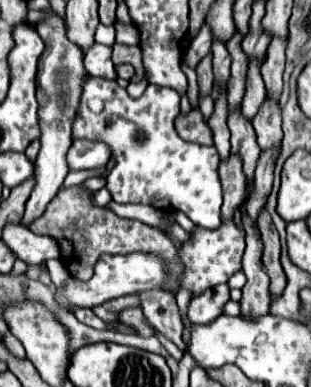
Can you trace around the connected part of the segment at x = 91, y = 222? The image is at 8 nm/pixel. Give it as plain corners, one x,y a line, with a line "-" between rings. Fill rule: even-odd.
73,185
73,187
63,187
59,193
53,197
51,205
47,205
45,213
31,221
27,225
33,233
41,233
47,237
53,237
59,243
61,249
61,263
69,271
71,277
79,281
87,281
89,275
93,275
95,261
99,259
101,253
133,253
133,251
153,251
159,257
167,259
167,269
171,273
171,281
167,287
175,287
175,279
181,273
181,263
177,261
177,249
173,241
155,227
149,227
141,221
133,219
123,219
117,217
111,209
99,207
93,203
93,193
87,191
83,185

